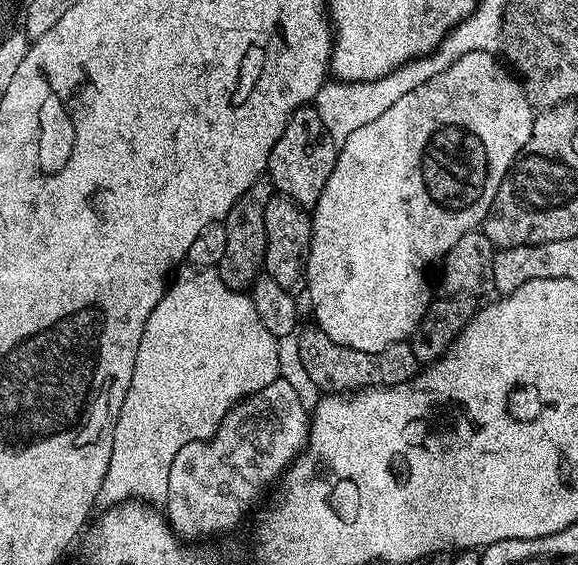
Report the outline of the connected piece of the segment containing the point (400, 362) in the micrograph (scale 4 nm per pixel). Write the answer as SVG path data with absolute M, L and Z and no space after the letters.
M308 326L308 330L298 331L301 364L305 364L313 384L317 384L323 394L341 394L372 386L396 386L410 380L421 369L417 356L413 356L410 341L389 344L389 348L370 354L357 352L345 344L337 344L337 340L329 340L329 336L325 336L318 326Z

